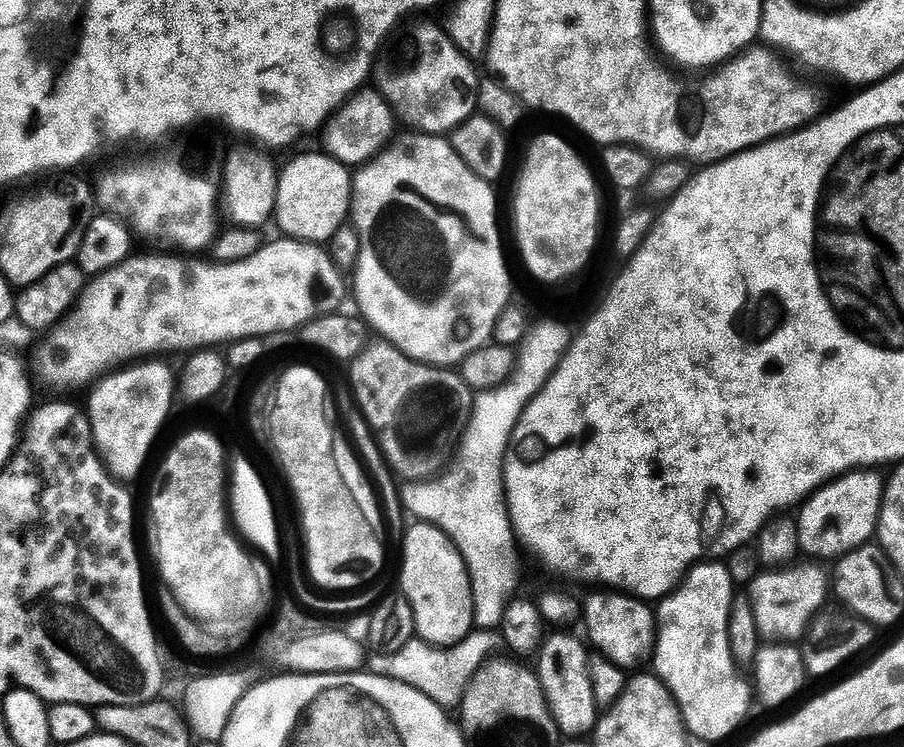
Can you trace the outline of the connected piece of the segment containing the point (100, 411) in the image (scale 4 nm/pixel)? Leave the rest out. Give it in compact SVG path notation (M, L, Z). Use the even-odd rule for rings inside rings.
M152 358L147 362L136 362L131 366L121 367L95 381L94 387L87 393L89 396L86 411L92 427L92 444L105 468L108 469L108 473L120 482L129 482L128 480L134 479L143 470L144 463L152 452L152 443L155 442L156 435L164 424L164 416L172 412L174 372L172 376L171 366L163 364L162 361L163 359L160 358Z

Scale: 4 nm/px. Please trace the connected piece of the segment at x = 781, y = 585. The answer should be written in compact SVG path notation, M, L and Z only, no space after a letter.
M796 562L791 565L792 572L784 572L788 570L762 570L752 579L750 585L750 599L752 602L752 613L754 614L754 622L758 626L761 637L779 638L784 642L792 642L797 638L796 635L800 631L807 629L813 623L814 617L817 615L816 608L820 608L827 598L828 592L830 596L830 576L823 572L821 565L816 562L804 562L808 564L800 564Z

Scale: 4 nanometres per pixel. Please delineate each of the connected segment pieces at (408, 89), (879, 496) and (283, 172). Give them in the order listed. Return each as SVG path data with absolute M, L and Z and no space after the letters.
M441 38L436 48L415 50L412 64L384 64L379 63L374 70L374 88L386 98L393 112L401 121L404 120L417 133L433 138L444 138L462 126L466 118L477 115L478 90L481 77L476 76L477 65L456 49L451 40Z
M857 470L848 472L845 476L840 476L828 484L824 484L817 492L813 492L803 504L799 505L796 529L800 539L800 552L805 557L816 562L824 560L839 561L841 556L846 556L856 548L863 548L869 543L868 540L877 535L880 526L880 507L884 501L886 491L885 477L880 477L881 473L876 470Z
M304 152L285 168L279 169L278 194L274 224L289 240L303 240L305 244L327 245L338 230L349 223L352 211L353 173L347 164L338 162L327 152Z

